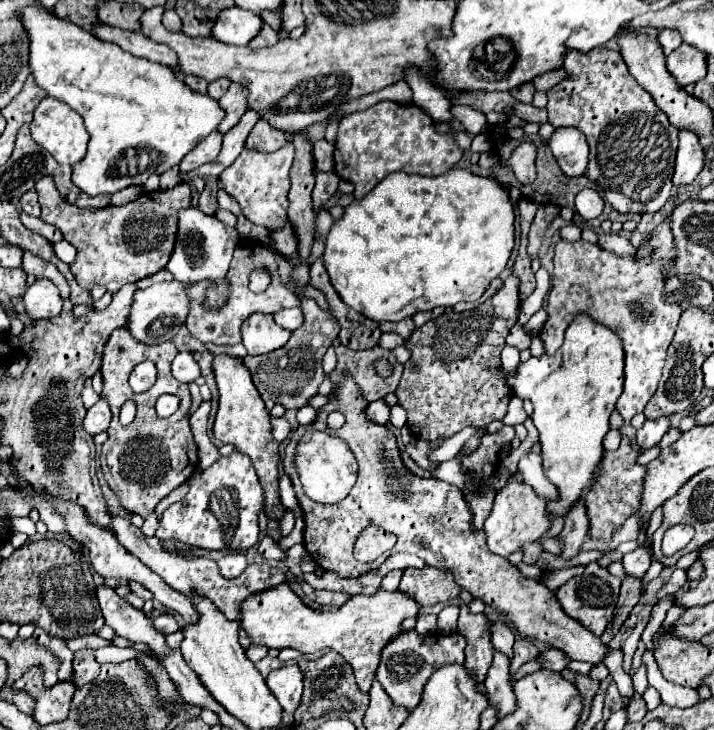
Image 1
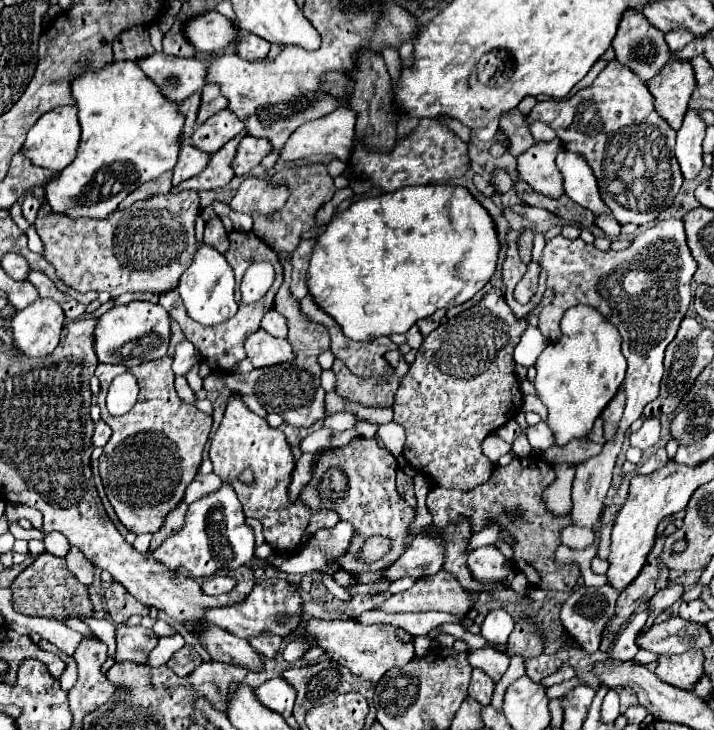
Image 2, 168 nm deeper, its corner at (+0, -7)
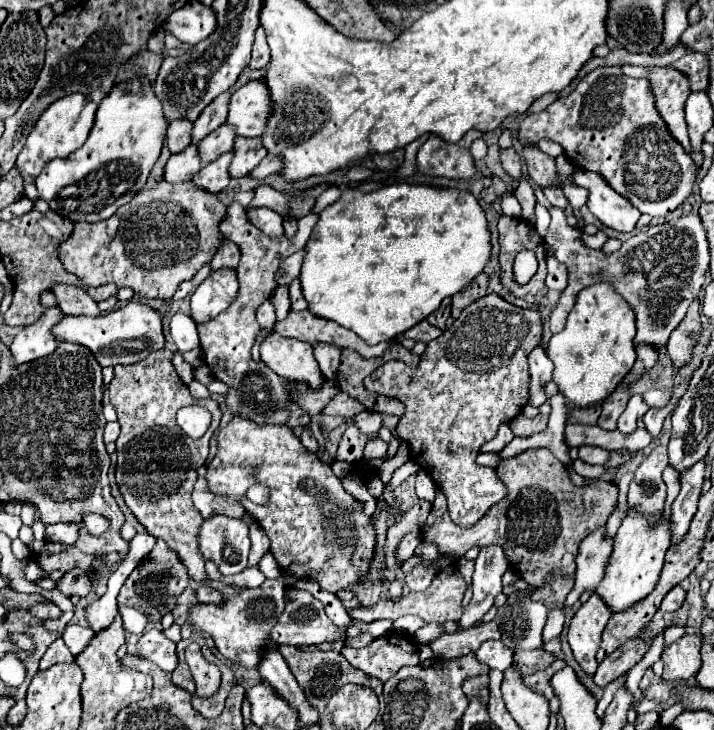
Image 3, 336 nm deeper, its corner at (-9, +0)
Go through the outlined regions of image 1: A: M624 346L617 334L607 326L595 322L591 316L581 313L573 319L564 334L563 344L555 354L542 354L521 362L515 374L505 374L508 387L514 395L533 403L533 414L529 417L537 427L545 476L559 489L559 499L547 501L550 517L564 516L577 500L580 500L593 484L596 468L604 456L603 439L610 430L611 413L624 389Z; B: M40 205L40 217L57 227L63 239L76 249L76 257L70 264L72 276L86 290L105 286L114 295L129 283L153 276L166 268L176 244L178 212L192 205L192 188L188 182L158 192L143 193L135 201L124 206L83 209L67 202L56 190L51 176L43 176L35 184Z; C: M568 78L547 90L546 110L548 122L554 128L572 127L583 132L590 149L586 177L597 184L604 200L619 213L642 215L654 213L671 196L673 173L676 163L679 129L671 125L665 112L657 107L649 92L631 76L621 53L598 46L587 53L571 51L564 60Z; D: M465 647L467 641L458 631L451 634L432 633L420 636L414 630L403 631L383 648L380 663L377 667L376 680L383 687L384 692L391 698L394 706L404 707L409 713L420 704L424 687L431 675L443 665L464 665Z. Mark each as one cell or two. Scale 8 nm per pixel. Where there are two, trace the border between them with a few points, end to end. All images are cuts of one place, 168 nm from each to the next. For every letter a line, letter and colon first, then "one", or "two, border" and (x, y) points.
A: one
B: one
C: one
D: one

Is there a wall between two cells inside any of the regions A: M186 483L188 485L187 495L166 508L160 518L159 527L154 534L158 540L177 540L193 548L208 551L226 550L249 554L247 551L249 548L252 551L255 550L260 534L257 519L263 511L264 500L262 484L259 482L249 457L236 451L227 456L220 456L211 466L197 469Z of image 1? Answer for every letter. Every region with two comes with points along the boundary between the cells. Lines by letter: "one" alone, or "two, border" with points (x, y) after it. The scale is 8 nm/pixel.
A: one

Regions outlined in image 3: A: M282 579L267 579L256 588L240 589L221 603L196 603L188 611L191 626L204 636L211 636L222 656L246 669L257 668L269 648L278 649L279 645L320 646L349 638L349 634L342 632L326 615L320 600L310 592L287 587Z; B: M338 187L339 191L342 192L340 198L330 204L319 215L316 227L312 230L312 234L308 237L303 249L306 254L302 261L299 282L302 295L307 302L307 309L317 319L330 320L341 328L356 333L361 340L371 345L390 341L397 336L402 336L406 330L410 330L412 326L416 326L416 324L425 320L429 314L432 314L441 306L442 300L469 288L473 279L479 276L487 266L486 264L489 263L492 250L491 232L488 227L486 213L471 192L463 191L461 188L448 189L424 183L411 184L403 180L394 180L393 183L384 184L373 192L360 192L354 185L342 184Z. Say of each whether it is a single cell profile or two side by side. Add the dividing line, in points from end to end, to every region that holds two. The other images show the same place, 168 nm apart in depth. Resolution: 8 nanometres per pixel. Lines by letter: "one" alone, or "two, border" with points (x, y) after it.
A: two, border (287, 587), (284, 595), (285, 605), (283, 611), (268, 634), (277, 646)
B: one

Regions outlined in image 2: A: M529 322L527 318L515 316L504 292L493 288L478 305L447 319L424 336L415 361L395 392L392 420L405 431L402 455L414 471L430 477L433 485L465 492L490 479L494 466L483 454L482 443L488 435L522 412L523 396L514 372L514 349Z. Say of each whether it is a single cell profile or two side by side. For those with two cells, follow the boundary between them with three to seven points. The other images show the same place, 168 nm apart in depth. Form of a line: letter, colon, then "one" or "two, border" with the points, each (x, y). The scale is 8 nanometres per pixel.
A: one

